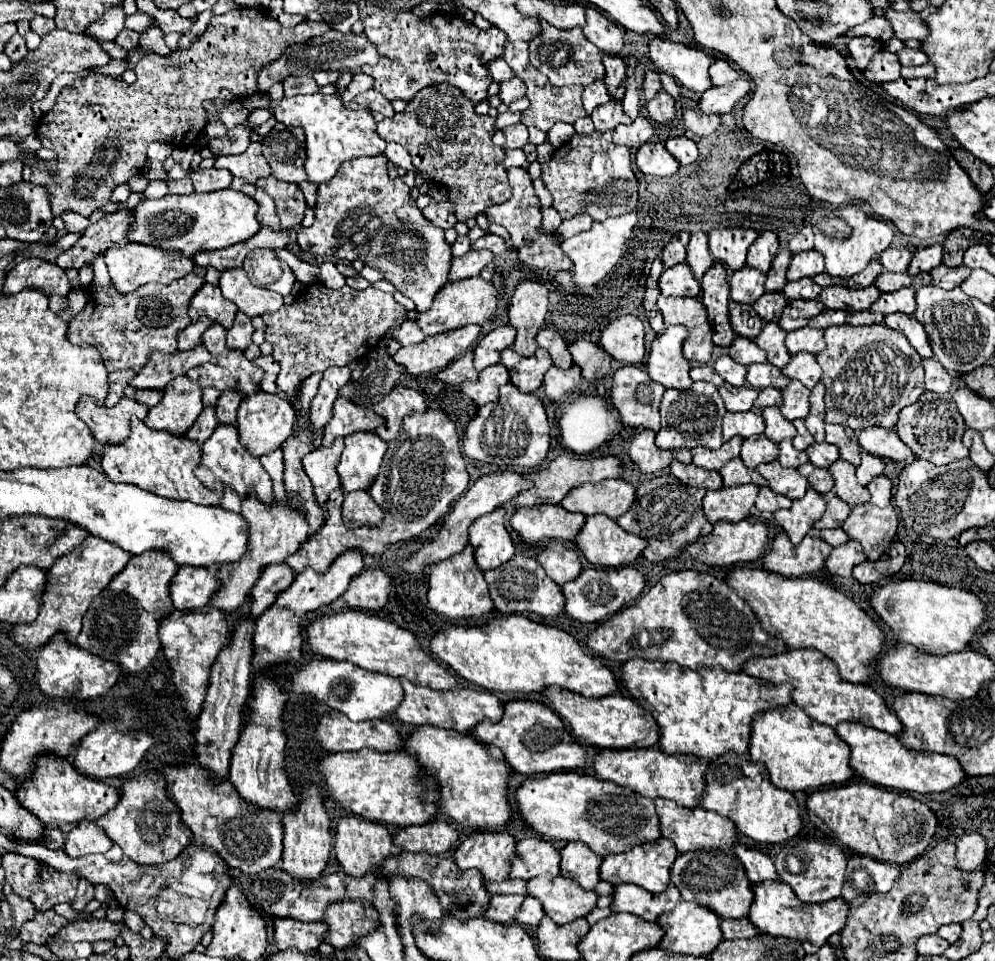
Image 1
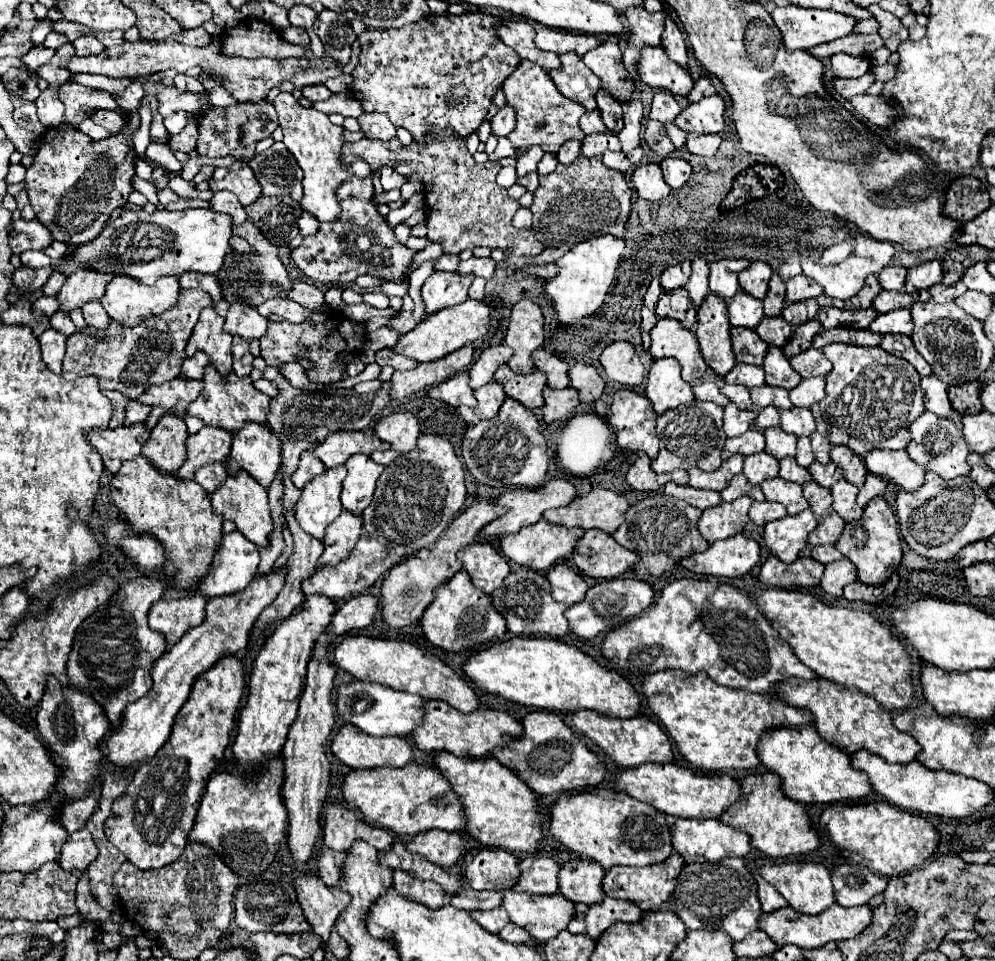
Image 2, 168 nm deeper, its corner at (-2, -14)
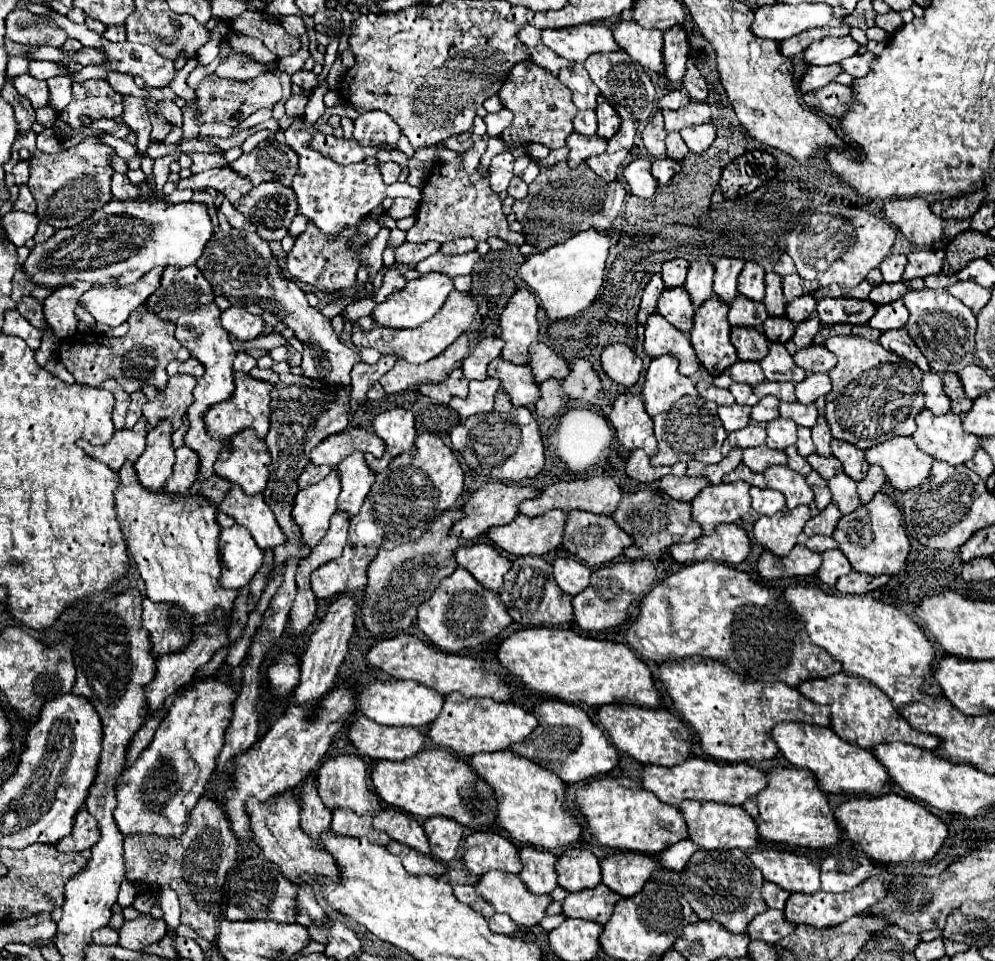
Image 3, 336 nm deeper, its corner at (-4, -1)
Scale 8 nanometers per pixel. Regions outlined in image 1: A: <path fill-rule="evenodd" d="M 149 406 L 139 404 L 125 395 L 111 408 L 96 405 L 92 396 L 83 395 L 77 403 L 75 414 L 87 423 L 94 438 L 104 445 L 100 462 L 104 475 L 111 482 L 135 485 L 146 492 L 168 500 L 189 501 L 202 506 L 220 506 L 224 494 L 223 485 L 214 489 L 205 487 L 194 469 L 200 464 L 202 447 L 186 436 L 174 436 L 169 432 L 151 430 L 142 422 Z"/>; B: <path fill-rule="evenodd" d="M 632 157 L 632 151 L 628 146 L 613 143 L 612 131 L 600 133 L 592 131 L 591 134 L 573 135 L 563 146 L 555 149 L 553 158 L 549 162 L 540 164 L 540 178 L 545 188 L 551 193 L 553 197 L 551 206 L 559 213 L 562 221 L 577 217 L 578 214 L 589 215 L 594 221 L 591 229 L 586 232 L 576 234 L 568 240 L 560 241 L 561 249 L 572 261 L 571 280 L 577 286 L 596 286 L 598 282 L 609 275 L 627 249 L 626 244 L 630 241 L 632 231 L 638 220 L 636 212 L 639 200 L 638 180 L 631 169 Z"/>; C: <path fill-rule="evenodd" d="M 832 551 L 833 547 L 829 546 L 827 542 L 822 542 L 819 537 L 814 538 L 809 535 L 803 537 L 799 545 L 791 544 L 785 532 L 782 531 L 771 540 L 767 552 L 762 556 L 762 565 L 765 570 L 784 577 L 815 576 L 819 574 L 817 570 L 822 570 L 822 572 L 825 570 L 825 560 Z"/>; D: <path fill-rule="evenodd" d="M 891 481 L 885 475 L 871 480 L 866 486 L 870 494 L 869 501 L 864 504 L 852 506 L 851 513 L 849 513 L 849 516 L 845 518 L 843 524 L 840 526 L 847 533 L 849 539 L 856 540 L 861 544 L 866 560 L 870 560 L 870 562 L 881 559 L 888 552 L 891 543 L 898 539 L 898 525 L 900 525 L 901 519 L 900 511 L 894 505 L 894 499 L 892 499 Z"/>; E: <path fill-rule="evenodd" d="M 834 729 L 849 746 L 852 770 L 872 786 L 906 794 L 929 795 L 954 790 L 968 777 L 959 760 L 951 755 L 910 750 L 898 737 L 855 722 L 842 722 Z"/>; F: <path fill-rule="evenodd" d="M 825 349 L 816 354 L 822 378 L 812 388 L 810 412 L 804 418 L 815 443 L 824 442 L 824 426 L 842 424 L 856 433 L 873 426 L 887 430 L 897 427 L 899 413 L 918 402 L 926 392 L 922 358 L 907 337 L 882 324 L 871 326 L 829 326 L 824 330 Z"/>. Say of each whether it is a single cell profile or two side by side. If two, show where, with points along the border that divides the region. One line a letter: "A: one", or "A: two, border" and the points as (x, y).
A: two, border (141, 421), (136, 416), (130, 421), (130, 434), (122, 443), (104, 445)
B: two, border (635, 211), (627, 211), (620, 215), (607, 217), (603, 221), (594, 222)
C: one
D: one
E: one
F: two, border (820, 380), (824, 386), (823, 403), (825, 412), (823, 420), (825, 423)

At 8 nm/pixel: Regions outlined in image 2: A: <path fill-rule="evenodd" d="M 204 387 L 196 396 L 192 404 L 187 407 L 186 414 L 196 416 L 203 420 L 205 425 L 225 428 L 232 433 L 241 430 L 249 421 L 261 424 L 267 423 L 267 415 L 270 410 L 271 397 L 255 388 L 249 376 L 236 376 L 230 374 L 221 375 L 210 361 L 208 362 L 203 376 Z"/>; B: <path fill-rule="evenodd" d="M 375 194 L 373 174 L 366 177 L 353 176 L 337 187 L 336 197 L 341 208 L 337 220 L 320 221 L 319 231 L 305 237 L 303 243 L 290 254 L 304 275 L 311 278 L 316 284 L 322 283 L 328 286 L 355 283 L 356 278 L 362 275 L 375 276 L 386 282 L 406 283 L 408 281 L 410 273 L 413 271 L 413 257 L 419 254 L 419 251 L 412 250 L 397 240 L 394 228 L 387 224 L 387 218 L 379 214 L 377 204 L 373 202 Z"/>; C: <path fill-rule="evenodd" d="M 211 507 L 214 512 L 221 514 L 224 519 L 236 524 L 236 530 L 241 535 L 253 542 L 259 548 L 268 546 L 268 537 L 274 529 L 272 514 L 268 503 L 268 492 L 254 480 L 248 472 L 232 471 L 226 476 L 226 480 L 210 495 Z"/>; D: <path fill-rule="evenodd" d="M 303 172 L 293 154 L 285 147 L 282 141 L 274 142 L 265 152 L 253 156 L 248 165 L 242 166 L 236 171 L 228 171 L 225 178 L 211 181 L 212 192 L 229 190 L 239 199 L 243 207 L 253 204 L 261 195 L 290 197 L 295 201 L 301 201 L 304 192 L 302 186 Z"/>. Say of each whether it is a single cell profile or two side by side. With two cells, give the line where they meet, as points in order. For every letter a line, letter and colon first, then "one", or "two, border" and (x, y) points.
A: one
B: one
C: one
D: two, border (248, 164), (260, 184), (262, 194)

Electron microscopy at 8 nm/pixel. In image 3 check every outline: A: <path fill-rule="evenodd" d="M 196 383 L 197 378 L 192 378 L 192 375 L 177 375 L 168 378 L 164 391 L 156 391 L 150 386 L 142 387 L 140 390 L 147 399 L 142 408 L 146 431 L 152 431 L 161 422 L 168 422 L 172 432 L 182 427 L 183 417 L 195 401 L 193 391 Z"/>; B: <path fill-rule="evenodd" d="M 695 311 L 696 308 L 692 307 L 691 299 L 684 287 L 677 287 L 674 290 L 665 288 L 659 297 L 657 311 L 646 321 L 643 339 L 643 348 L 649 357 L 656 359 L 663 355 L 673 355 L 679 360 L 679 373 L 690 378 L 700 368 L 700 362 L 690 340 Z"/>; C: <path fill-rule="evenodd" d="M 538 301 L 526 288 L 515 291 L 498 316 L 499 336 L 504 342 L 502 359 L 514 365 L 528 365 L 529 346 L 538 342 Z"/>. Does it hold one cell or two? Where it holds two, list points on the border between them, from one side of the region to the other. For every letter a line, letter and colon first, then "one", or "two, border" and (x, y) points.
A: one
B: two, border (656, 313), (660, 314), (682, 333), (689, 334)
C: one

